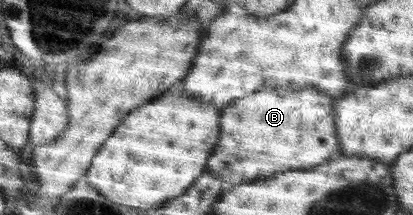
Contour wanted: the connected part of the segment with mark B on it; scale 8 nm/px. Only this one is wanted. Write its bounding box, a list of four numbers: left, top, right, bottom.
[206,87,341,187]

